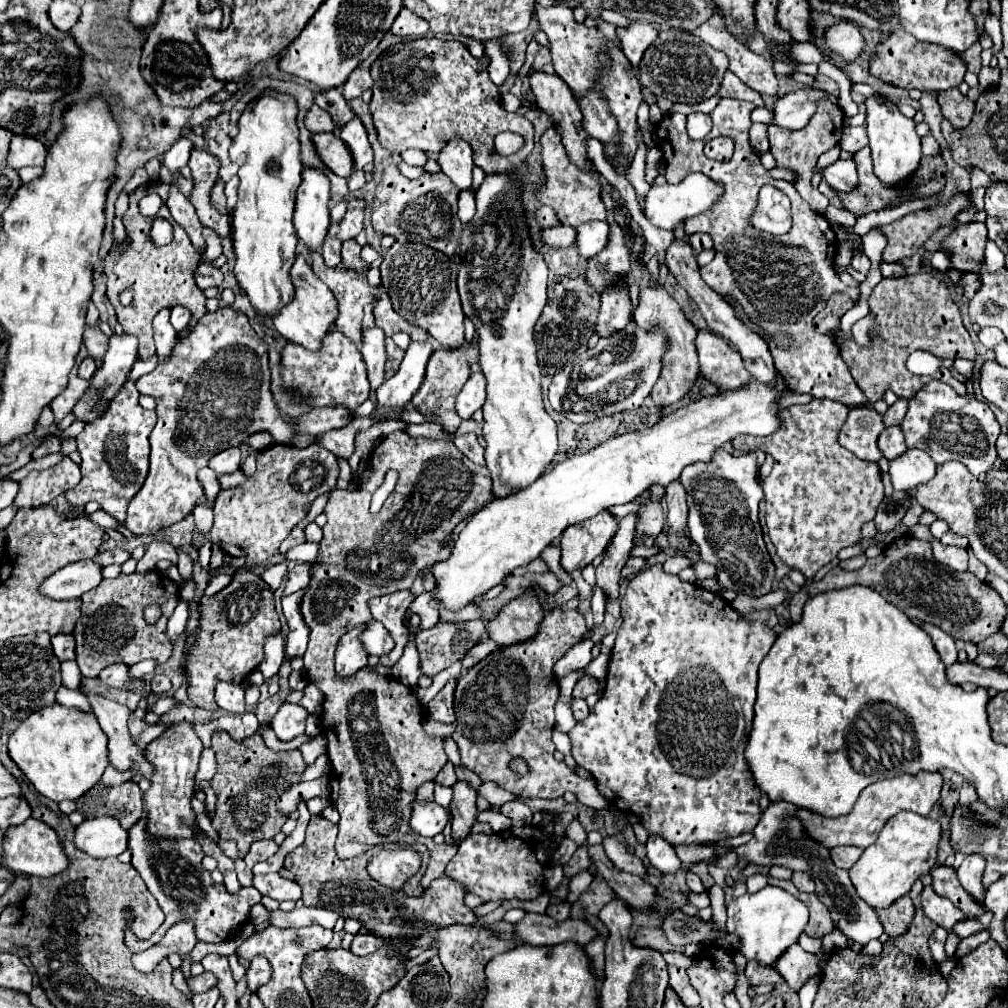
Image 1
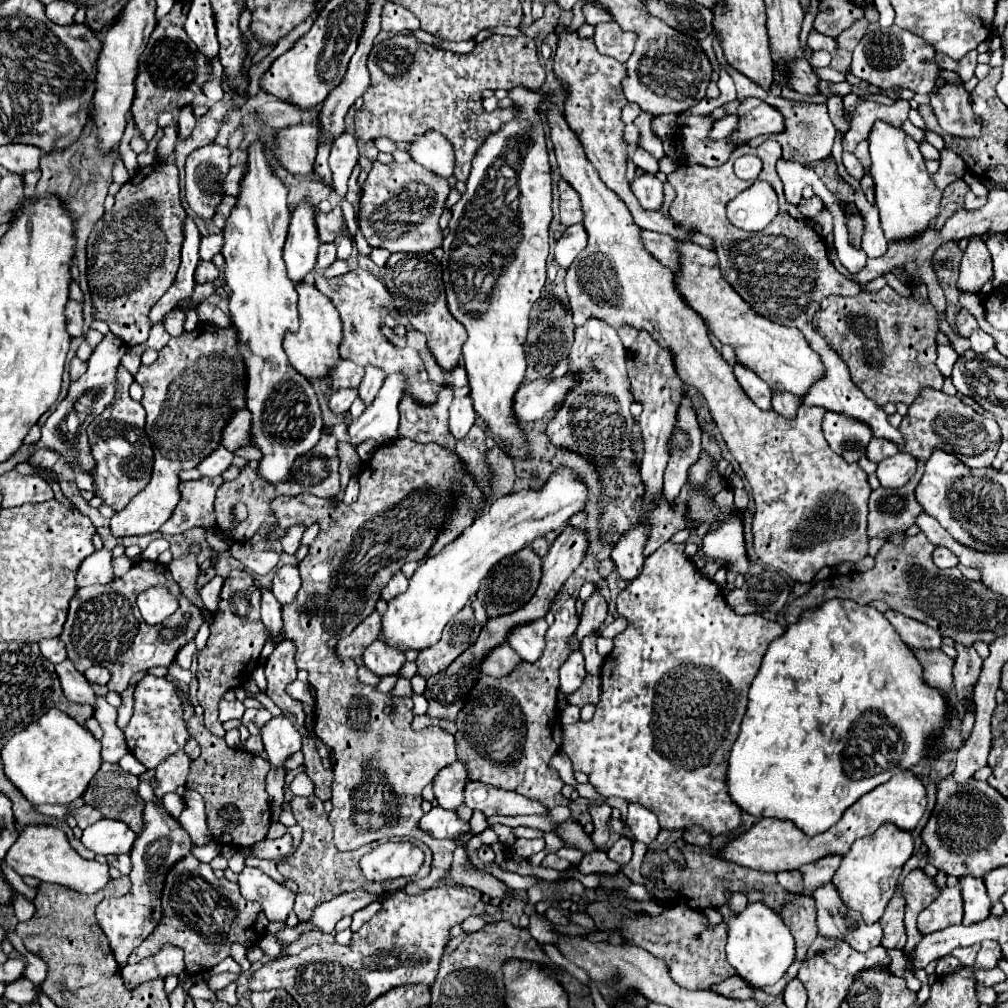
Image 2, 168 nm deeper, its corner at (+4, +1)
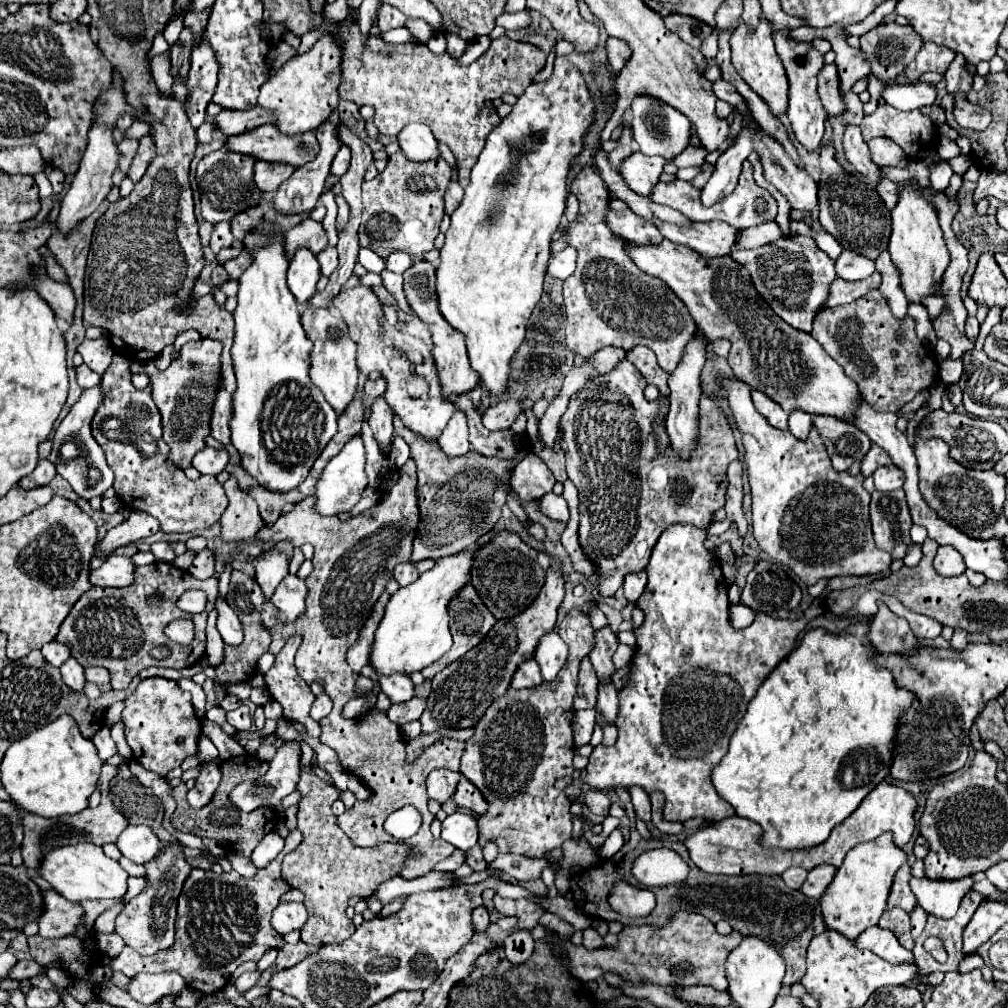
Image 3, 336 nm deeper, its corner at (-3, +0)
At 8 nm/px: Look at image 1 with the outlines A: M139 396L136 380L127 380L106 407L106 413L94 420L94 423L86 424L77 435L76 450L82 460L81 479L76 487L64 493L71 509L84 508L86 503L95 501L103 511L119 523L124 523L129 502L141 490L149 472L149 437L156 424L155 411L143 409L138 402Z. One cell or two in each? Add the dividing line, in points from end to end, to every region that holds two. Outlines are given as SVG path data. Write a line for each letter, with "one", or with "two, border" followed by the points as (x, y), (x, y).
A: one

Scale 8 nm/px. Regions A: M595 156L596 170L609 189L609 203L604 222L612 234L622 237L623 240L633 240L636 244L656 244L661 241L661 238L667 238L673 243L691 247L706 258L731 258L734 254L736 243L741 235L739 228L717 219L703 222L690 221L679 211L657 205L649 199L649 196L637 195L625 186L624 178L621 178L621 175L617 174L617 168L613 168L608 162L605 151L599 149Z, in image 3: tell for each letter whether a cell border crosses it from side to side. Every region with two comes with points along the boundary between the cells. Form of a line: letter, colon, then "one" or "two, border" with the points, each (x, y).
A: two, border (609, 192), (611, 191), (616, 194), (635, 215), (649, 220), (663, 237)

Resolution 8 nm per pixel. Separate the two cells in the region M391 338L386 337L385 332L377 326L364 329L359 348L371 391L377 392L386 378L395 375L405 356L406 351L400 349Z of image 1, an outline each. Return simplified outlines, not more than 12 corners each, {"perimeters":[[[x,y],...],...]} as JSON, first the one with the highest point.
{"perimeters":[[[366,328],[359,346],[371,391],[386,381],[385,332]],[[391,338],[384,340],[386,378],[395,375],[406,352]]]}

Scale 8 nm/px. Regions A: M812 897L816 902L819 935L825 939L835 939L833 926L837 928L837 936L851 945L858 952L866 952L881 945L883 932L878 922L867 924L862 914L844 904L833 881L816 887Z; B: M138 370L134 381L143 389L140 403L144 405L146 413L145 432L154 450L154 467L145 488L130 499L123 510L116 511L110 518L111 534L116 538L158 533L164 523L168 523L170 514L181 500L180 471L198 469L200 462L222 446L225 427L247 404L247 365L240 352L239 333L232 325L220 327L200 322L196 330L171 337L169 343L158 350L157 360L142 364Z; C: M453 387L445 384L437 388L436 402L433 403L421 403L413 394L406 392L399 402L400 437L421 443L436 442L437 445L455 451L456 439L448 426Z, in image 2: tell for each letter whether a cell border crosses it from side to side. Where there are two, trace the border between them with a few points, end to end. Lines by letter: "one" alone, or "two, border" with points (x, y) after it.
A: one
B: one
C: one

